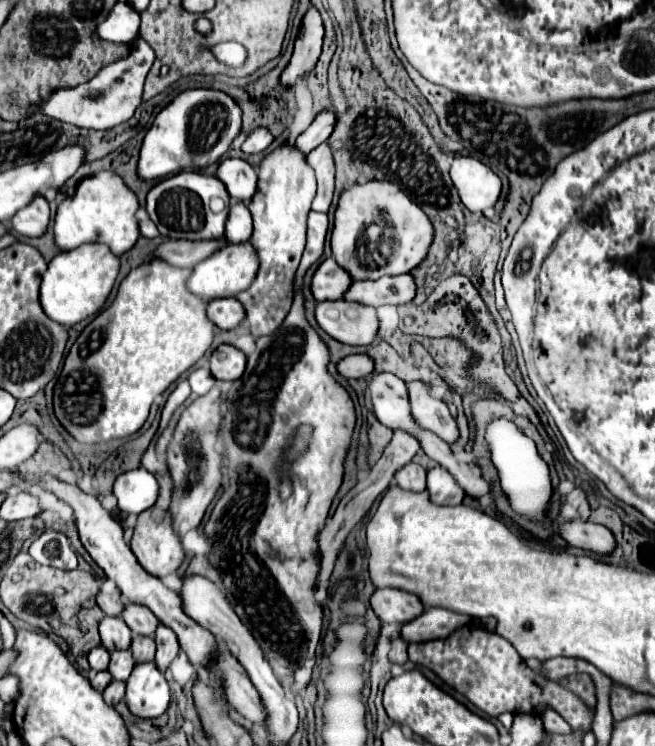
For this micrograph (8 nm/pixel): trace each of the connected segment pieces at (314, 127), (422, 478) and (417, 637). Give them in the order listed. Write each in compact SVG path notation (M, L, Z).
M330 110L320 112L316 116L316 120L296 138L296 146L304 154L308 154L312 148L316 148L318 144L322 144L322 142L326 142L330 138L334 126L336 126L336 114L330 112Z
M408 462L404 468L400 468L394 478L396 478L398 486L402 486L410 492L422 492L426 488L426 468L422 468L420 464L414 464L414 462Z
M430 608L404 624L400 636L404 642L426 642L430 638L448 636L454 628L466 624L468 620L470 618L466 614L458 614L446 608Z

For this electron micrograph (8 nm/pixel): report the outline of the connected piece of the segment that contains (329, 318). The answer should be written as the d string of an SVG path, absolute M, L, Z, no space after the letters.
M348 300L320 302L316 306L316 320L326 334L350 346L372 344L378 332L376 310Z

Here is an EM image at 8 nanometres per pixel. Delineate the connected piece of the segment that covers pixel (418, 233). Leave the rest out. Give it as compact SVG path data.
M370 180L340 194L332 230L332 256L354 280L378 280L414 270L432 246L432 222L394 182Z

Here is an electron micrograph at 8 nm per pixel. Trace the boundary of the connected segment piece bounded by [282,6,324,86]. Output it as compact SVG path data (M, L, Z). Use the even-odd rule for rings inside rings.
M310 6L302 20L292 60L282 74L284 86L292 86L300 74L308 74L316 66L316 60L318 60L320 48L322 48L322 38L324 38L322 16L314 6Z

